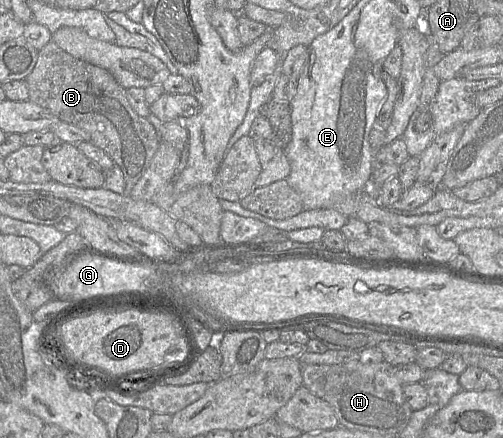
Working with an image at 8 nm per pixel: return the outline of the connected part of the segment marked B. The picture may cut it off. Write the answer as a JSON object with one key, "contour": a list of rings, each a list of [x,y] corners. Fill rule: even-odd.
{"contour":[[[49,41],[38,53],[33,71],[25,79],[29,100],[49,110],[59,120],[75,125],[90,135],[90,142],[102,149],[122,171],[126,189],[123,195],[130,196],[130,191],[148,168],[160,143],[160,137],[147,118],[137,114],[126,96],[126,89],[105,69],[86,61],[79,60],[60,49],[54,41]]]}

